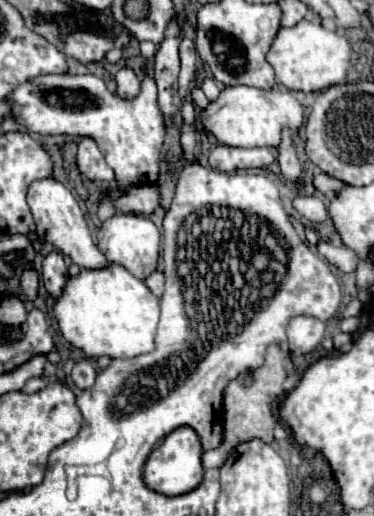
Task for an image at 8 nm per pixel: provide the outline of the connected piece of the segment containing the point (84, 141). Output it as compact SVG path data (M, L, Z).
M90 137L80 139L76 163L78 163L80 173L92 181L114 181L114 171L108 167L96 141Z

